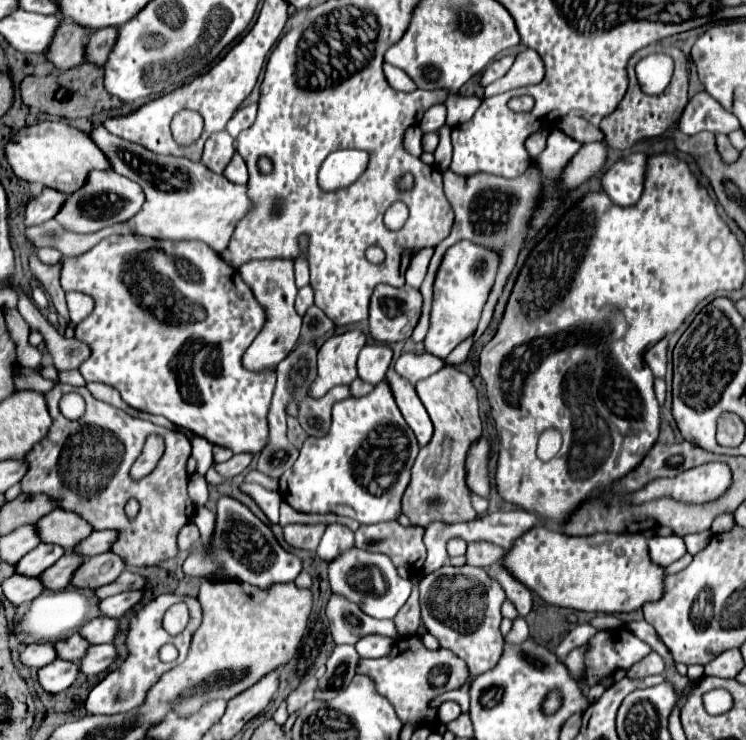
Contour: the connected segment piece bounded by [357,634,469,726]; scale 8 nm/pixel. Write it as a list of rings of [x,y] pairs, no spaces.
[[[405,636],[395,640],[393,650],[377,660],[359,660],[359,674],[367,674],[375,680],[377,692],[383,694],[397,710],[401,722],[415,724],[431,724],[437,720],[437,712],[427,708],[427,702],[447,690],[459,688],[469,680],[469,670],[461,658],[457,658],[451,650],[427,650],[421,636]]]

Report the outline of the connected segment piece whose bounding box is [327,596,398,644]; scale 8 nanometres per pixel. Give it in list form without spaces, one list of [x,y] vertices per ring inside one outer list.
[[[331,596],[327,604],[327,618],[335,644],[355,644],[359,638],[369,634],[381,634],[389,638],[398,634],[393,620],[369,618],[359,610],[359,606],[341,596]]]

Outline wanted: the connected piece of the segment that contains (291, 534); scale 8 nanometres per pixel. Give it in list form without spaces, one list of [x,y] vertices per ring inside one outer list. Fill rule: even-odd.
[[[289,524],[289,526],[283,528],[283,536],[285,536],[285,542],[289,546],[293,546],[293,548],[305,548],[305,550],[311,550],[311,552],[317,550],[323,532],[325,532],[323,524],[317,524],[317,526]]]

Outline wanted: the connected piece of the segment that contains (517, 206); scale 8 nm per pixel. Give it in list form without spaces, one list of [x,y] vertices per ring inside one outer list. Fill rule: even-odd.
[[[529,168],[523,176],[519,176],[515,180],[507,180],[507,178],[493,176],[493,174],[459,176],[459,174],[453,174],[451,170],[443,172],[445,196],[451,202],[451,208],[455,212],[455,224],[453,224],[451,234],[435,248],[435,254],[433,254],[431,264],[429,264],[429,272],[427,272],[427,276],[425,276],[421,288],[419,288],[421,294],[423,294],[423,310],[421,310],[421,318],[419,318],[419,322],[413,330],[413,336],[411,336],[411,340],[415,344],[423,342],[423,338],[427,334],[427,328],[429,328],[429,310],[431,310],[431,300],[433,300],[431,296],[433,296],[435,272],[437,272],[447,248],[457,244],[459,240],[471,240],[471,242],[477,242],[481,246],[489,246],[489,248],[501,252],[501,266],[499,266],[499,272],[497,272],[497,280],[495,280],[495,286],[489,294],[489,300],[483,308],[483,316],[481,316],[481,322],[479,322],[479,328],[475,332],[473,342],[477,342],[485,334],[485,330],[489,328],[489,322],[493,318],[493,310],[497,306],[497,300],[499,300],[499,296],[501,296],[501,292],[507,284],[507,278],[511,276],[511,272],[515,268],[519,248],[521,248],[521,244],[525,240],[525,234],[527,234],[527,220],[531,216],[531,208],[539,202],[541,194],[543,194],[537,174],[539,174],[539,170]]]

